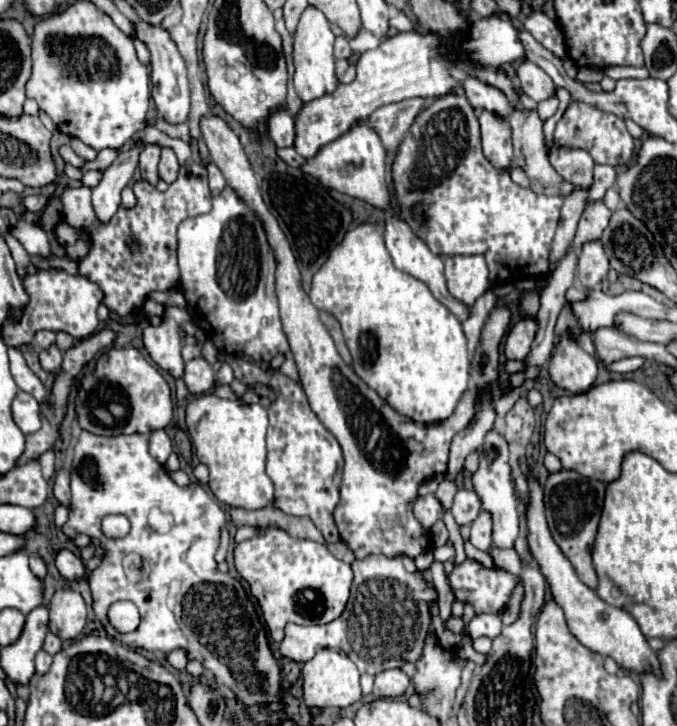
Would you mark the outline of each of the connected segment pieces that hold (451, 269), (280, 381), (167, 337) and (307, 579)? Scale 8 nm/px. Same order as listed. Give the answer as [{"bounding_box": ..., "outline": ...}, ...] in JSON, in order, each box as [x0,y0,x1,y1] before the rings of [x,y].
[{"bounding_box":[444,255,490,307],"outline":[[[480,255],[448,257],[444,265],[450,295],[468,307],[490,287],[486,259]]]},{"bounding_box":[226,357,342,543],"outline":[[[226,357],[234,369],[234,377],[244,383],[262,383],[274,391],[274,401],[268,407],[268,459],[266,473],[274,483],[274,507],[288,515],[310,517],[328,543],[336,543],[338,529],[334,525],[334,509],[338,505],[338,489],[342,477],[342,449],[334,435],[318,421],[310,409],[300,381],[294,381],[280,371],[262,369],[244,357]]]},{"bounding_box":[144,305,192,377],"outline":[[[164,305],[164,315],[160,325],[148,325],[144,329],[144,347],[150,353],[150,357],[166,369],[172,377],[182,377],[184,361],[182,361],[182,339],[180,339],[180,327],[184,323],[192,321],[191,314],[174,305]]]},{"bounding_box":[234,527,354,643],"outline":[[[262,527],[258,535],[238,543],[234,565],[238,575],[250,585],[250,593],[258,599],[270,637],[276,643],[284,637],[286,623],[326,625],[340,617],[346,609],[354,577],[350,565],[338,561],[324,545],[296,539],[278,527]]]}]

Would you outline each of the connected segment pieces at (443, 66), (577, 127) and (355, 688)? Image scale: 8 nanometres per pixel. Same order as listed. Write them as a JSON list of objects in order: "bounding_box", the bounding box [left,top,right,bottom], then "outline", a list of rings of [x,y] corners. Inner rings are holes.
[{"bounding_box":[294,33,458,157],"outline":[[[398,33],[386,41],[382,41],[374,51],[364,51],[358,59],[358,77],[350,85],[338,85],[338,89],[330,95],[324,95],[316,101],[304,103],[300,113],[296,115],[296,143],[294,149],[302,157],[314,157],[324,145],[338,139],[346,133],[356,119],[366,119],[378,107],[424,97],[434,99],[450,93],[456,87],[456,81],[448,73],[450,61],[444,57],[450,45],[458,45],[458,41],[440,41],[438,35],[420,35],[420,33]]]},{"bounding_box":[554,103,634,165],"outline":[[[570,103],[564,117],[558,121],[556,131],[554,131],[554,145],[566,145],[566,147],[580,147],[586,149],[594,163],[604,163],[604,165],[626,165],[632,155],[634,155],[634,139],[628,133],[624,119],[600,111],[592,105],[586,103]]]},{"bounding_box":[302,649,362,709],"outline":[[[320,649],[314,655],[314,659],[304,663],[302,665],[302,679],[304,679],[304,703],[308,707],[346,709],[362,699],[360,671],[356,669],[356,665],[350,657],[344,657],[344,653],[338,653],[334,649]]]}]

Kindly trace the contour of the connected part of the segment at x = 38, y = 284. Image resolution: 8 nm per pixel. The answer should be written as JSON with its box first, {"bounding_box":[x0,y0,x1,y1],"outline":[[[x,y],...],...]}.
{"bounding_box":[2,269,102,347],"outline":[[[62,269],[38,271],[36,275],[28,275],[24,279],[24,289],[30,295],[30,303],[20,321],[8,321],[2,327],[2,335],[6,345],[20,347],[34,339],[34,333],[40,329],[50,331],[66,331],[76,339],[90,337],[100,329],[100,319],[96,315],[98,305],[102,303],[102,291],[98,285],[90,283],[86,277],[68,275]]]}

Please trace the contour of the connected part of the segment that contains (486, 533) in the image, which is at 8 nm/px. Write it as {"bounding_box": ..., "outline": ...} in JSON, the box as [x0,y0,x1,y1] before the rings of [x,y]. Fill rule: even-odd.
{"bounding_box":[470,511,492,553],"outline":[[[482,511],[478,515],[478,519],[472,523],[470,543],[480,551],[490,553],[490,549],[492,549],[492,515],[488,511]]]}

